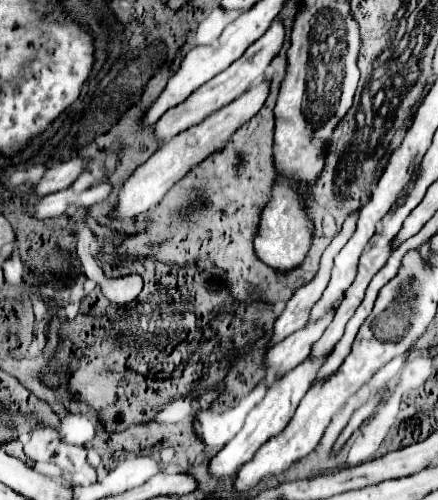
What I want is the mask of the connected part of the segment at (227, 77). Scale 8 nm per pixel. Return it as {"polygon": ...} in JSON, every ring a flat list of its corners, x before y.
{"polygon":[[276,19,276,21,272,21,270,29,268,29,258,41,254,41,254,43,244,51,244,55,242,55,240,59,236,59,228,69,220,71,216,77,212,77,208,83,204,83,204,87,196,89,184,103,180,103,180,105,168,109,168,111,156,121,156,125,154,125,154,139,156,139,156,143,164,143,166,139,172,139,172,137,176,137,178,133,190,129,192,125,204,121,212,111,216,111,216,109,220,109,220,107,232,103,232,101,234,101,236,97,240,97,250,85,258,83,258,81,262,79,266,67,270,65,272,57,280,51,282,41,284,41,284,27,282,27,282,23]]}

